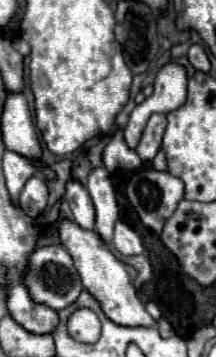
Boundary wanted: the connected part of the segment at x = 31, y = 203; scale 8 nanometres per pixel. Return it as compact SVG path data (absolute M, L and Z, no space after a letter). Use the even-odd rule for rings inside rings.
M32 176L26 182L26 186L24 186L22 194L20 194L20 208L28 216L36 218L46 208L46 202L48 202L48 188L46 188L46 184L42 182L40 176Z

